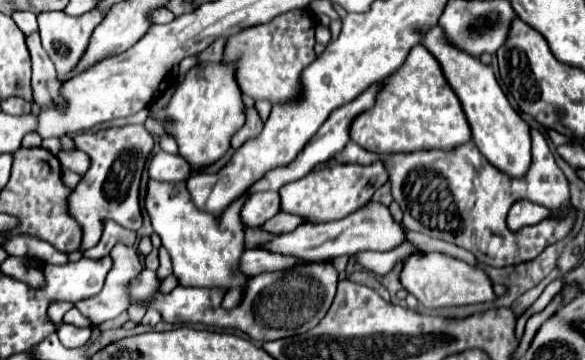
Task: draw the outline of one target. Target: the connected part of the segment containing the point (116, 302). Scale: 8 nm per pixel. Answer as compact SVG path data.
M118 243L110 252L110 257L113 266L106 277L102 291L96 297L82 299L76 303L82 315L92 321L92 325L100 325L126 311L128 307L124 295L126 283L142 271L142 265L138 261L138 251L134 247Z

